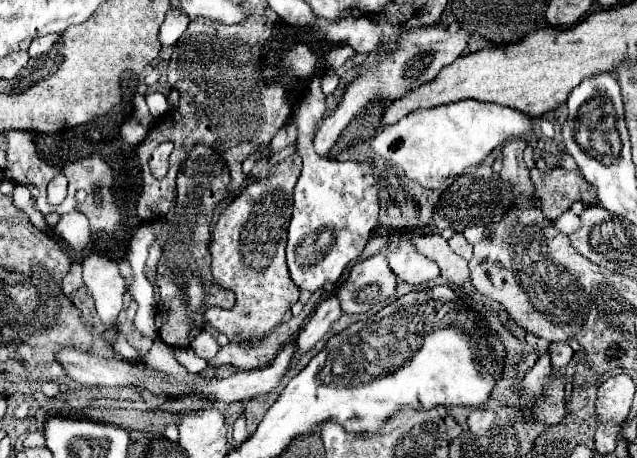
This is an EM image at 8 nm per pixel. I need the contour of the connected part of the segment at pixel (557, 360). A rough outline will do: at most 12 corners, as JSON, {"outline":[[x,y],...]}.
{"outline":[[566,342],[550,348],[552,368],[564,368],[574,350]]}

